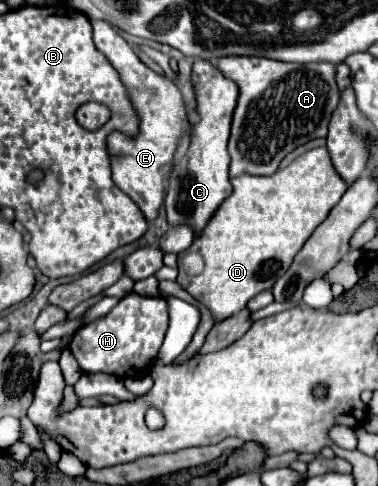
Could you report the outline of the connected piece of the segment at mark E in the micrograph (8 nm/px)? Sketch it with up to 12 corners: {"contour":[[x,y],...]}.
{"contour":[[108,22],[96,48],[118,70],[140,134],[108,136],[112,180],[152,222],[164,202],[184,98]]}

